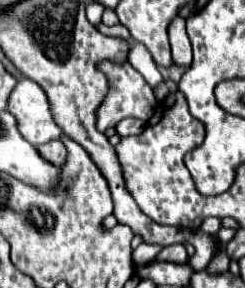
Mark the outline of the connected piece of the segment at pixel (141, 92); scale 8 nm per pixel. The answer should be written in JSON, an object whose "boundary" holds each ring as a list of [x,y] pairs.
{"boundary":[[[103,61],[101,63],[101,71],[107,73],[109,81],[111,81],[111,91],[109,91],[109,95],[105,97],[103,105],[97,111],[97,129],[101,133],[105,133],[109,127],[115,127],[125,117],[137,117],[137,119],[141,119],[144,122],[149,121],[153,113],[155,113],[158,102],[155,99],[152,88],[143,79],[143,75],[139,71],[135,71],[129,63],[115,65],[111,61]]]}

